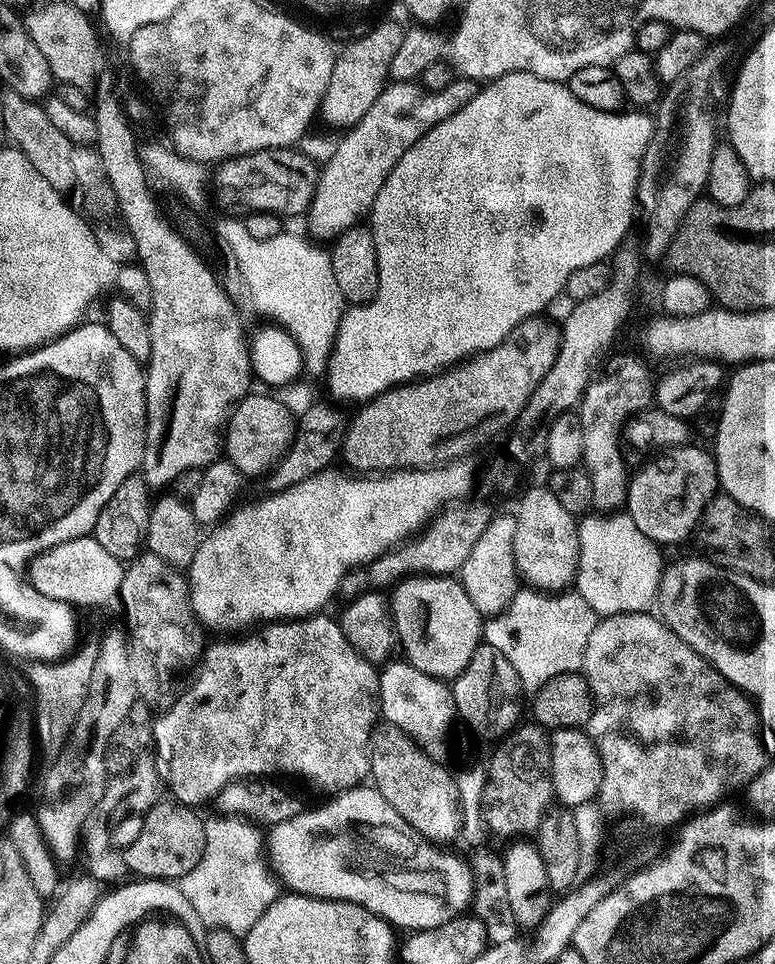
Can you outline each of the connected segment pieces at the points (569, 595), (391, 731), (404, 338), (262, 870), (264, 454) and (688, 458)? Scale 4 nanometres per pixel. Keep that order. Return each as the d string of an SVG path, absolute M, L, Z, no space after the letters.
M576 590L559 594L527 591L517 591L504 612L484 620L482 640L510 658L510 666L514 666L518 674L521 689L535 690L558 674L583 669L586 642L598 617Z
M387 722L377 723L368 743L371 783L414 826L418 835L425 836L437 846L448 846L455 836L461 835L460 824L464 815L460 813L460 795L456 776L444 769L439 760L431 760L415 742L398 726Z
M511 72L487 81L476 96L462 106L462 110L426 130L426 134L422 134L422 138L418 138L418 142L414 142L414 146L410 146L410 150L398 158L394 170L390 170L386 182L382 182L378 198L374 198L370 227L374 250L378 250L378 290L368 303L345 307L326 373L328 388L337 396L335 399L367 402L395 388L397 384L415 382L439 373L475 356L477 352L498 346L522 321L541 315L544 307L556 295L559 297L563 293L566 278L570 278L574 270L590 266L590 262L608 260L625 243L624 235L632 228L632 215L638 212L636 189L640 186L640 170L653 127L653 117L647 111L594 110L594 106L586 106L586 102L574 98L567 83L538 78L525 72Z
M216 814L213 817L204 822L206 850L198 858L198 866L180 877L178 887L186 894L186 902L194 906L205 929L230 930L230 934L243 938L277 900L278 884L262 859L266 840L261 829L235 816Z
M253 391L243 396L232 409L228 417L226 431L222 436L222 448L226 459L234 465L241 477L260 476L272 471L278 461L284 457L286 450L292 445L296 436L297 417L279 400L279 395L263 396L262 393Z
M681 446L653 455L645 468L631 473L626 513L659 546L680 544L697 531L706 506L718 492L716 457L704 448Z

